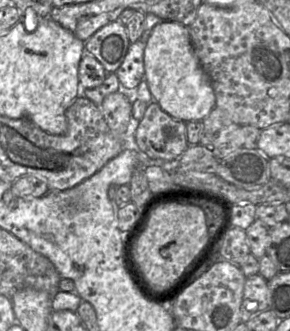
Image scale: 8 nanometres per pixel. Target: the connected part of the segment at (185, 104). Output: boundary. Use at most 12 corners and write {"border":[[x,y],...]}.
{"border":[[157,24],[144,51],[154,101],[177,121],[216,107],[188,27]]}

